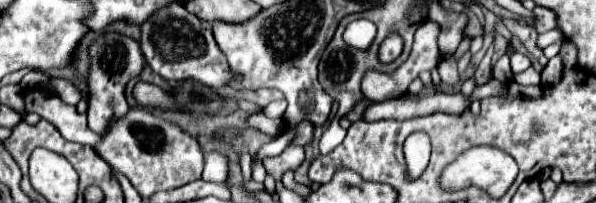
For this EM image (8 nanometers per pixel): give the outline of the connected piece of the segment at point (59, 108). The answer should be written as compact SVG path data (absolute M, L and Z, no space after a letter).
M51 97L49 101L25 101L25 109L29 113L39 113L43 119L53 123L67 141L83 143L89 147L95 147L101 141L101 135L87 127L87 115L77 113L75 105L63 103L59 97Z

